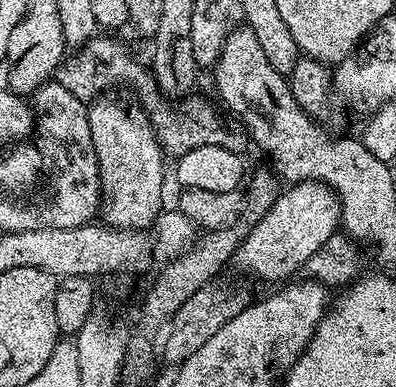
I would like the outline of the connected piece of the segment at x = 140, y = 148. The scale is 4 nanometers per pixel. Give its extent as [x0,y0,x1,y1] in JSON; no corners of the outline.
[88,99,168,230]

